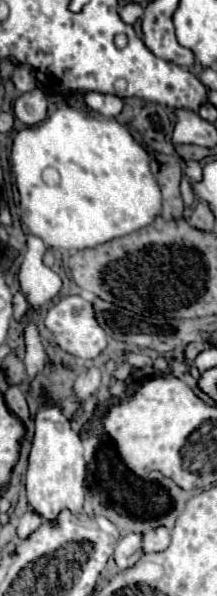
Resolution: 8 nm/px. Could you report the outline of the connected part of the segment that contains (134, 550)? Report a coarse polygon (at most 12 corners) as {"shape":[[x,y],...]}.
{"shape":[[124,535],[116,549],[118,569],[132,567],[142,555],[142,537]]}

